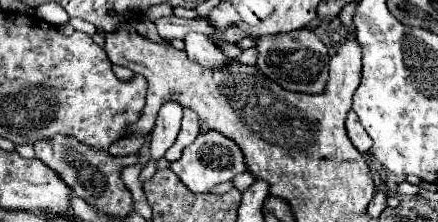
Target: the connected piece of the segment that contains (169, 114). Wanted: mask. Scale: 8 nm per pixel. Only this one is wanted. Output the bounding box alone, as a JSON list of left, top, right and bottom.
[151,102,183,160]

